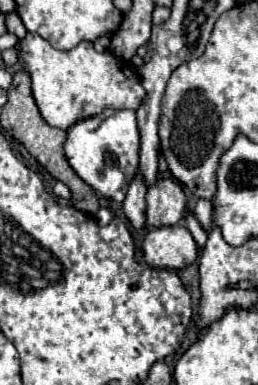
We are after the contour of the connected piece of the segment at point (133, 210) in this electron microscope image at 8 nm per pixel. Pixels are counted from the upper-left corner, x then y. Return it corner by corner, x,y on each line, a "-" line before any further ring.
136,174
134,180
130,182
130,188
128,188
128,194
124,200
124,212
138,232
144,232
144,226
146,226
146,216
144,216
146,200
144,200
144,196
146,196
146,186
144,186
140,174

